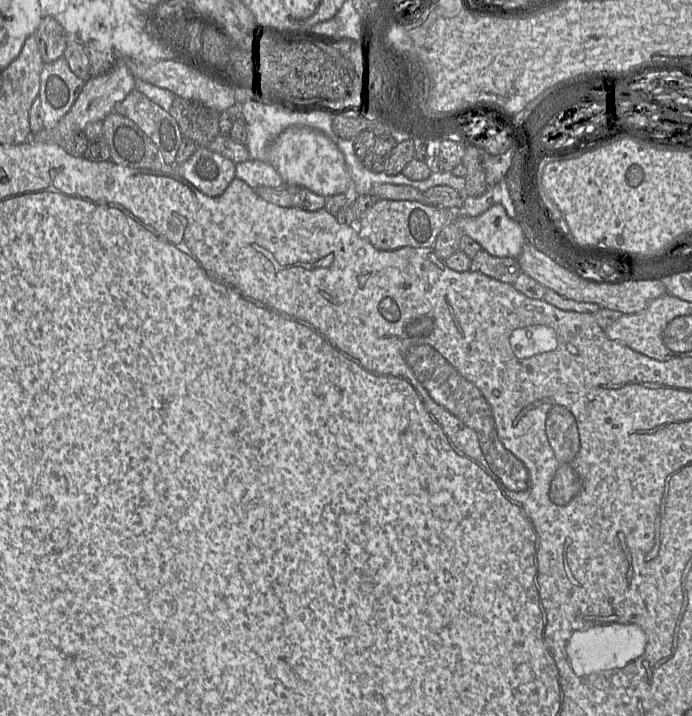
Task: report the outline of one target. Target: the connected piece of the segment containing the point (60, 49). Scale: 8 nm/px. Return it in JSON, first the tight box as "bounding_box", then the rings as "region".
{"bounding_box":[35,17,68,64],"region":[[[43,17],[35,36],[44,64],[63,57],[68,43],[68,34],[55,18]]]}

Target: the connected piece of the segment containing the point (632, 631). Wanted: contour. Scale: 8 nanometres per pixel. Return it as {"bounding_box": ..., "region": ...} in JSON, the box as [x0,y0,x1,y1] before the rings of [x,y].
{"bounding_box":[566,624,646,676],"region":[[[609,624],[575,632],[567,641],[566,653],[573,672],[579,676],[608,673],[625,667],[645,650],[646,635],[636,624]]]}

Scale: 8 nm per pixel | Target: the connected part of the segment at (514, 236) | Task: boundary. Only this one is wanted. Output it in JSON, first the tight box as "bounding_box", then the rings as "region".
{"bounding_box":[453,205,526,258],"region":[[[501,205],[491,206],[477,217],[457,213],[453,223],[456,224],[463,235],[475,240],[482,247],[482,250],[492,256],[518,258],[526,244],[526,238],[520,225],[507,216],[505,209]]]}

